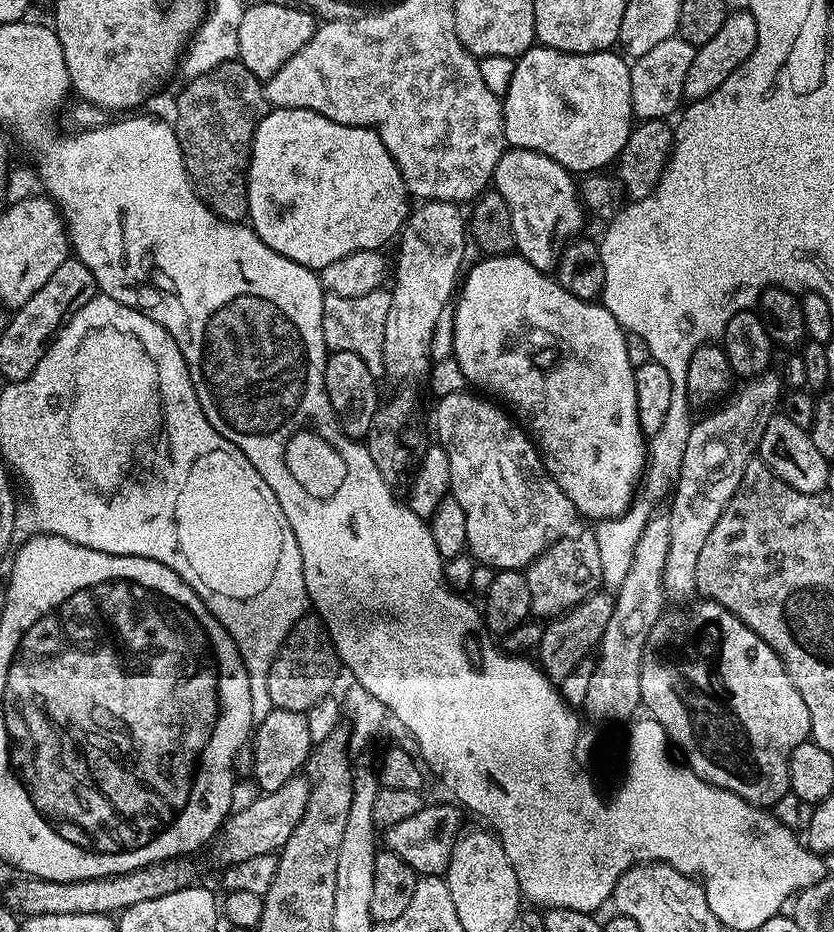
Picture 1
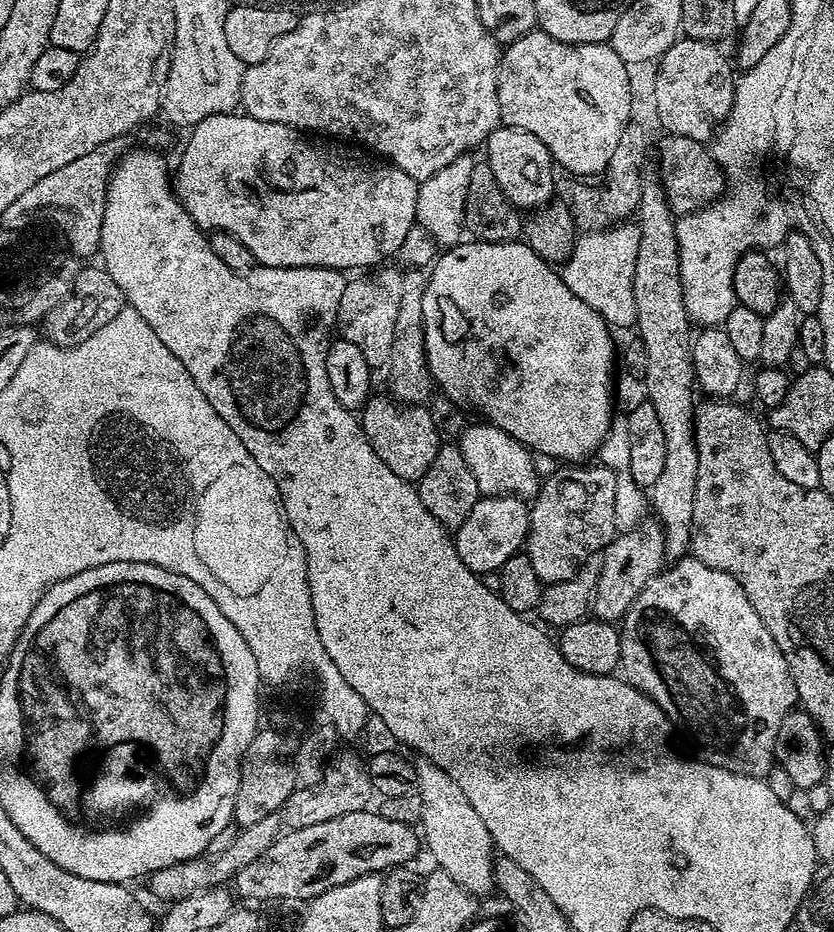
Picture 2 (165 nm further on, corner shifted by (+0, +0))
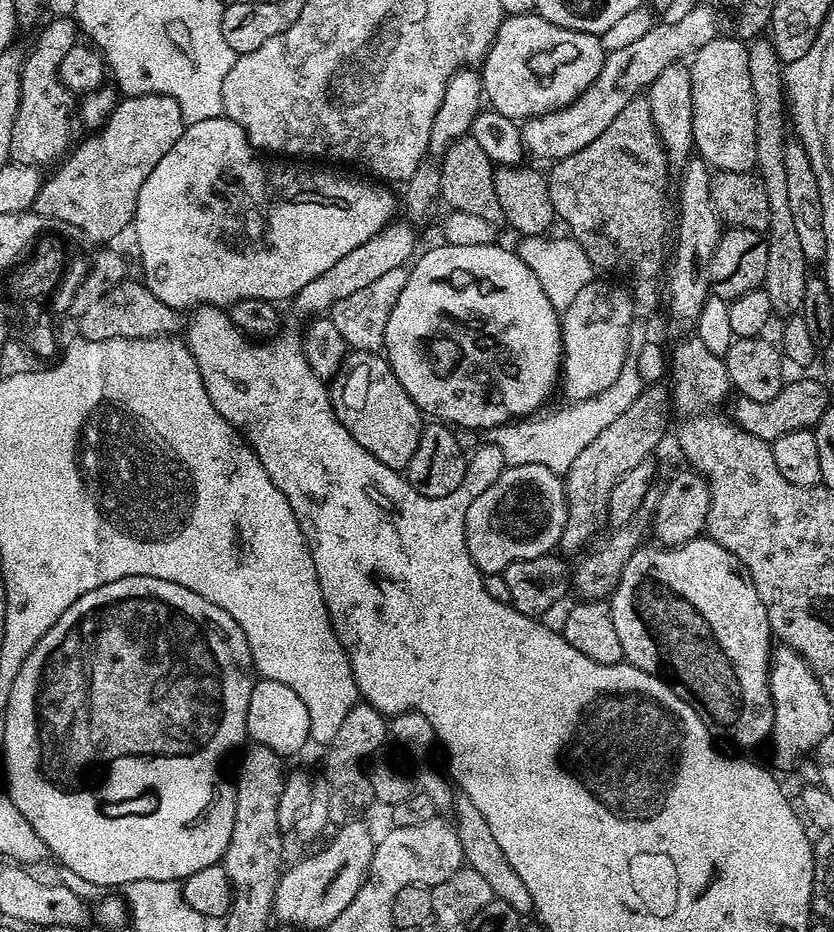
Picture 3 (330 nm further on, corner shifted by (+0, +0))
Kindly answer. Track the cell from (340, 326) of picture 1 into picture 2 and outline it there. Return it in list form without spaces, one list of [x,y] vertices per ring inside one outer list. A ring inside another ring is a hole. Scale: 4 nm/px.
[[[388,267],[357,275],[360,276],[357,280],[349,279],[344,285],[342,302],[336,306],[336,328],[339,335],[354,342],[354,346],[358,346],[362,354],[366,354],[366,362],[373,366],[384,366],[388,363],[390,346],[394,341],[394,326],[397,325],[398,308],[401,305],[404,273],[400,270],[395,272]]]

